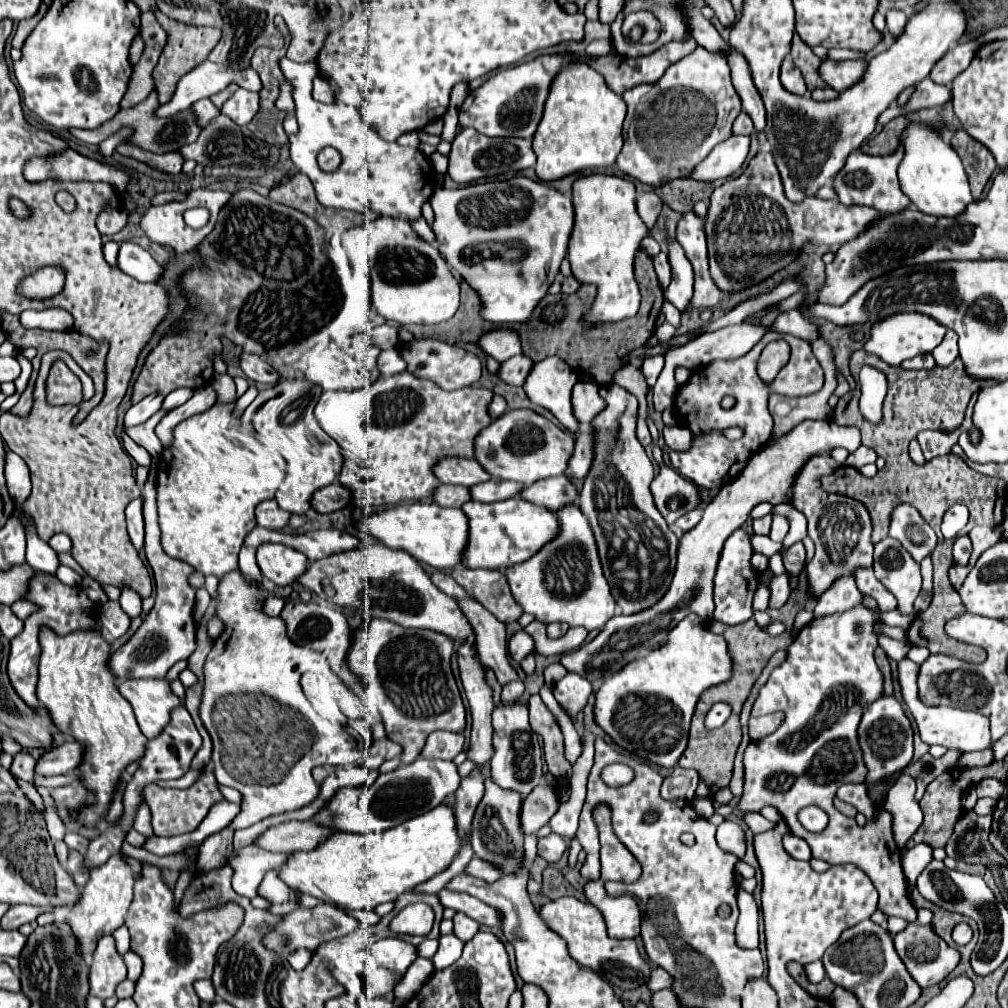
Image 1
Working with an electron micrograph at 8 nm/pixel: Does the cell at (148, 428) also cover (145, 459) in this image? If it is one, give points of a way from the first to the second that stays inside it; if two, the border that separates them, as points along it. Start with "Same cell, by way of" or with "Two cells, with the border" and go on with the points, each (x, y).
Two cells, with the border (124, 432), (127, 432), (127, 435), (137, 445), (144, 447), (151, 454), (152, 458)

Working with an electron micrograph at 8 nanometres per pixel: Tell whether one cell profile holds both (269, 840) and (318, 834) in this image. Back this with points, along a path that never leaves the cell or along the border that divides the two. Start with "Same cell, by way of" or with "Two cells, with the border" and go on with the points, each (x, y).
Same cell, by way of (277, 840)

